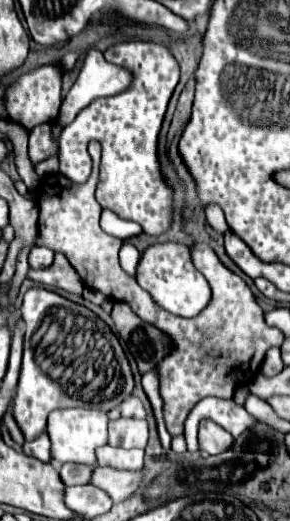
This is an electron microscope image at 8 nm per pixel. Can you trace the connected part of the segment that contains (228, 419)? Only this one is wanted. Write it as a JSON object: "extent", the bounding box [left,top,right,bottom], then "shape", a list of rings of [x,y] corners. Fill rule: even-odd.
{"extent":[184,397,257,452],"shape":[[[207,397],[193,407],[193,411],[189,413],[184,423],[184,437],[190,452],[199,450],[198,427],[199,421],[203,419],[211,419],[213,423],[227,429],[233,437],[239,437],[241,433],[249,431],[257,423],[257,419],[251,417],[245,411],[245,407],[239,407],[233,399]]]}

